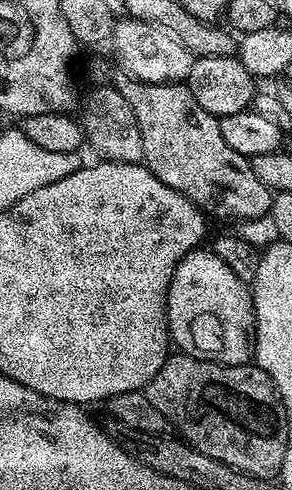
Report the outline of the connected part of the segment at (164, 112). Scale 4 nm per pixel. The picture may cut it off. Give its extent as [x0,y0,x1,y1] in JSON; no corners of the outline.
[116,75,273,218]

